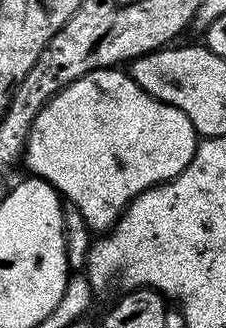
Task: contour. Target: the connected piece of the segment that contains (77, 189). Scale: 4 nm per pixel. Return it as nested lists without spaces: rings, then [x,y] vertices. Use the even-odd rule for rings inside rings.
[[[110,67],[107,69],[92,69],[90,73],[83,74],[79,79],[75,79],[71,84],[65,86],[57,92],[50,101],[45,102],[41,106],[39,115],[33,120],[32,127],[29,128],[29,137],[25,140],[23,150],[24,164],[29,164],[29,169],[34,174],[34,178],[40,179],[53,186],[58,194],[66,202],[69,201],[75,208],[81,212],[81,217],[93,229],[110,230],[116,224],[118,217],[124,213],[129,203],[136,199],[144,189],[149,189],[152,185],[159,185],[162,181],[171,181],[174,177],[178,177],[183,171],[183,167],[187,167],[187,163],[191,163],[191,159],[195,155],[199,144],[199,134],[193,128],[193,124],[183,111],[179,111],[175,107],[171,107],[167,103],[163,103],[159,99],[155,99],[147,91],[138,88],[136,82],[130,77],[128,72],[121,72],[118,68]]]

